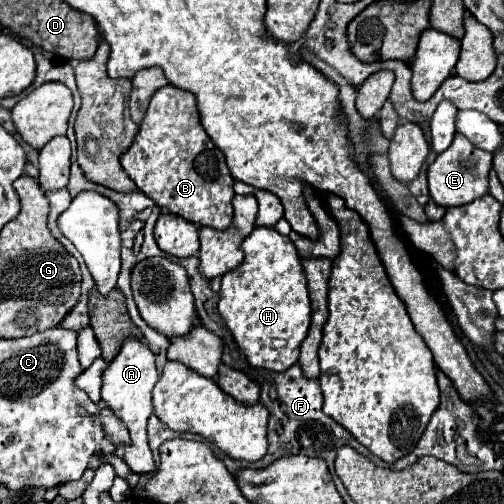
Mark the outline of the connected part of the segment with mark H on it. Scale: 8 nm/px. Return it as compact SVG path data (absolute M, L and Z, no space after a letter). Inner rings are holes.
M255 228L245 240L243 240L243 252L245 260L239 268L227 272L223 276L221 284L221 300L219 300L219 312L235 336L239 348L245 352L247 360L255 368L265 368L271 372L283 372L291 368L299 358L299 346L307 336L309 324L311 324L311 300L307 290L307 278L303 272L301 258L289 240L289 236L281 236L275 228ZM281 338L281 346L273 348L273 340Z

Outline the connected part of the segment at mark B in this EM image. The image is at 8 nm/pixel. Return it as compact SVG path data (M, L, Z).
M171 84L155 92L143 124L139 126L139 134L135 136L133 146L123 154L121 164L137 188L159 208L197 226L225 230L233 224L231 200L235 196L235 180L231 178L223 152L211 142L201 126L197 100L191 92Z

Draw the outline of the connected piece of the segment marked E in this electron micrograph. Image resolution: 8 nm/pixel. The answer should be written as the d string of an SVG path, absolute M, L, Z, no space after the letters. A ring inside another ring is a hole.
M457 134L453 144L441 152L433 164L429 164L429 194L439 206L465 206L489 192L489 170L493 166L493 154L475 148L463 134Z

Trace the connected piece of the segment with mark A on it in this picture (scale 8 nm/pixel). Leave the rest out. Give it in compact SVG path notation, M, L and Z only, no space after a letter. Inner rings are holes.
M127 340L117 354L117 358L105 368L103 372L103 388L101 388L101 398L115 412L115 416L127 426L129 436L131 436L131 448L123 450L123 460L129 466L131 472L135 474L149 474L155 470L155 460L147 444L147 420L153 414L153 404L151 404L151 390L155 382L159 380L157 368L155 368L155 356L149 350L149 346L141 340Z

